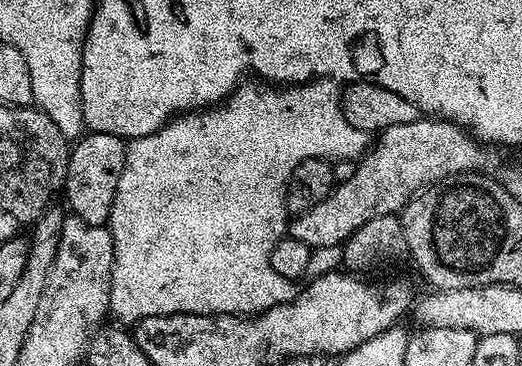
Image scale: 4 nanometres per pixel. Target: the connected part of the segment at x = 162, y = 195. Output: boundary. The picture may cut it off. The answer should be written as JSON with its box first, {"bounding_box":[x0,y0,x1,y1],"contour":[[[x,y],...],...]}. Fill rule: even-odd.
{"bounding_box":[107,78,370,324],"contour":[[[318,78],[303,84],[288,84],[283,88],[277,88],[272,84],[260,84],[264,86],[247,86],[241,84],[224,99],[223,102],[203,110],[184,112],[173,117],[168,125],[163,126],[158,132],[150,136],[133,139],[126,148],[126,164],[123,166],[122,177],[118,182],[114,204],[111,205],[110,216],[107,220],[107,228],[114,240],[114,264],[112,265],[112,283],[110,284],[110,310],[117,314],[124,322],[135,324],[141,318],[150,316],[162,316],[163,314],[206,314],[206,298],[214,300],[214,294],[204,294],[200,288],[222,288],[222,280],[240,280],[244,286],[244,292],[234,292],[234,296],[228,296],[226,300],[234,300],[234,304],[224,306],[222,314],[235,314],[237,316],[255,316],[263,314],[271,306],[279,306],[281,302],[287,302],[293,297],[293,283],[282,277],[271,266],[271,253],[275,246],[286,234],[286,187],[292,180],[292,174],[307,158],[322,158],[325,160],[355,159],[363,155],[369,149],[370,138],[363,130],[351,126],[344,115],[342,105],[342,90],[331,78]],[[172,288],[180,292],[178,302],[170,300],[176,296],[168,296]]]}

